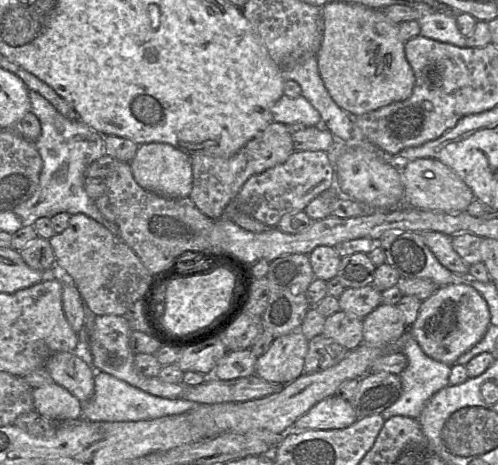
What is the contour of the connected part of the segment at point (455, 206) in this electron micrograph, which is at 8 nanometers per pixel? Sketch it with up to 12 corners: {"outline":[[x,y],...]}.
{"outline":[[433,158],[400,165],[404,203],[456,214],[475,199]]}

